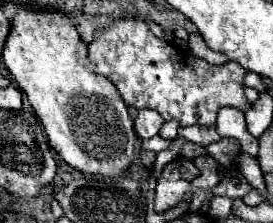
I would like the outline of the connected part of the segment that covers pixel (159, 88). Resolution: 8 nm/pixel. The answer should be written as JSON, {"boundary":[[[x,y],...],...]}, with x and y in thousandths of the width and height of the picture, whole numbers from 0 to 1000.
{"boundary":[[[429,81],[399,126],[348,143],[326,197],[326,269],[355,332],[385,332],[451,430],[458,466],[502,493],[575,493],[597,538],[656,538],[663,565],[780,565],[795,493],[853,475],[905,502],[890,350],[905,332],[883,287],[839,269],[810,296],[773,296],[744,260],[575,170],[509,81]]]}

